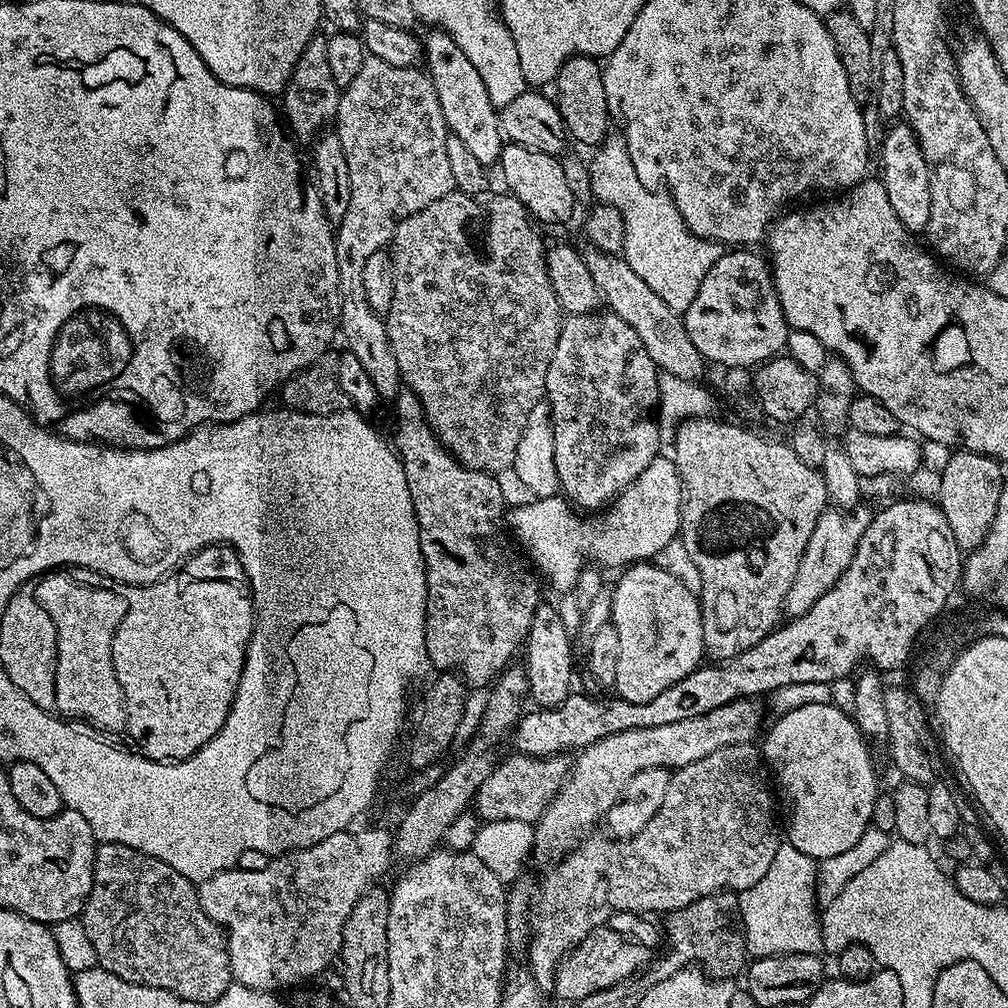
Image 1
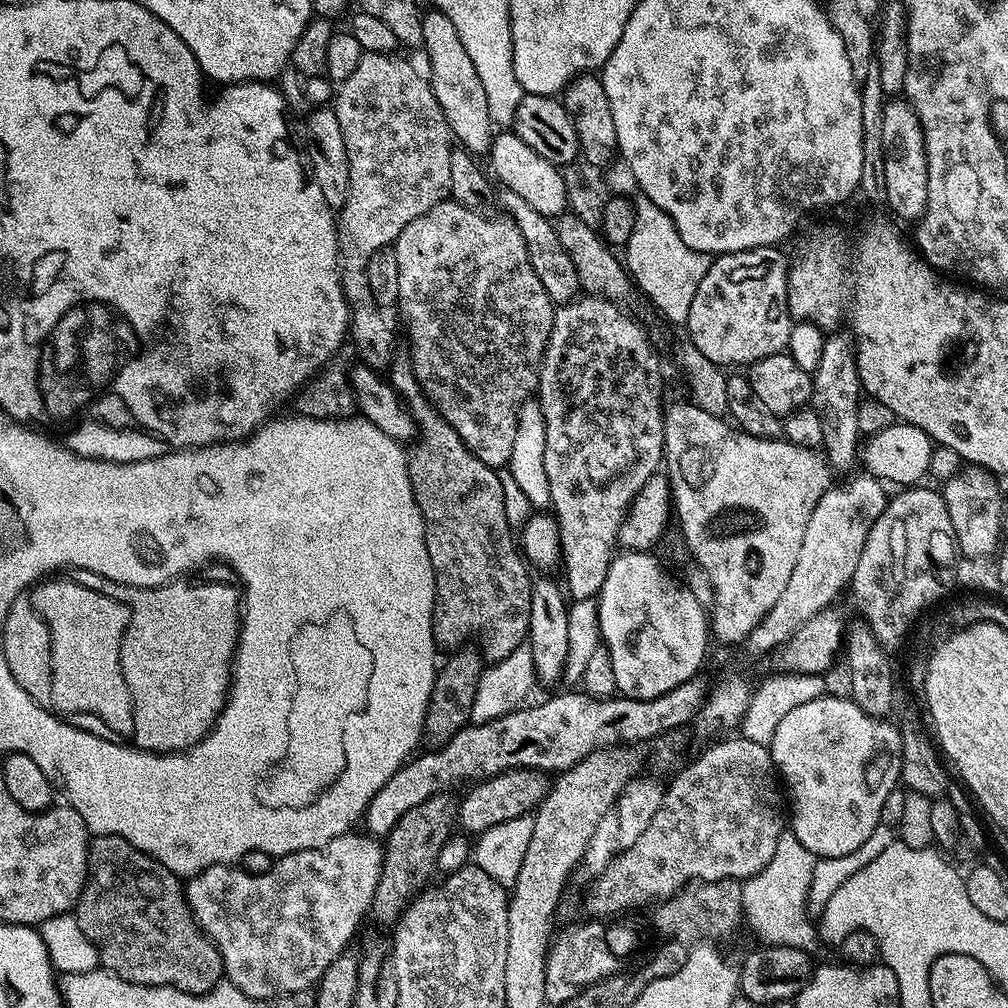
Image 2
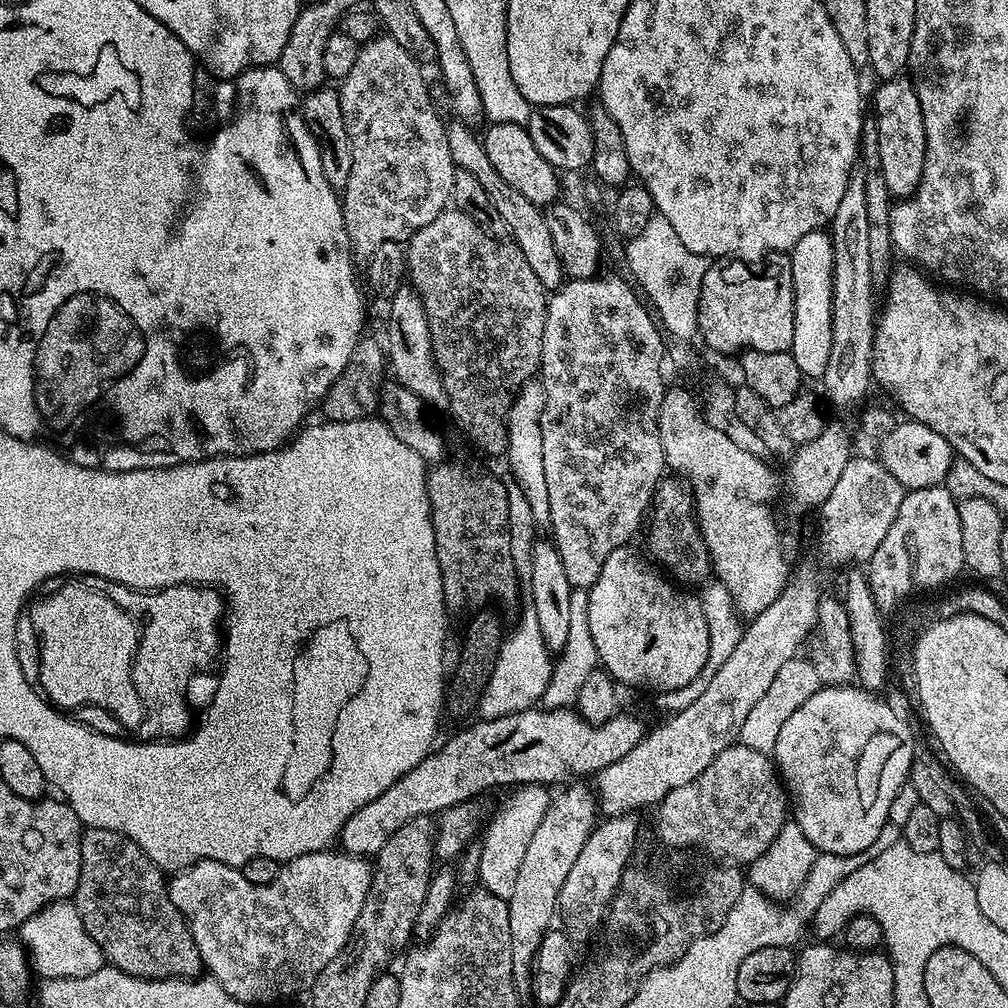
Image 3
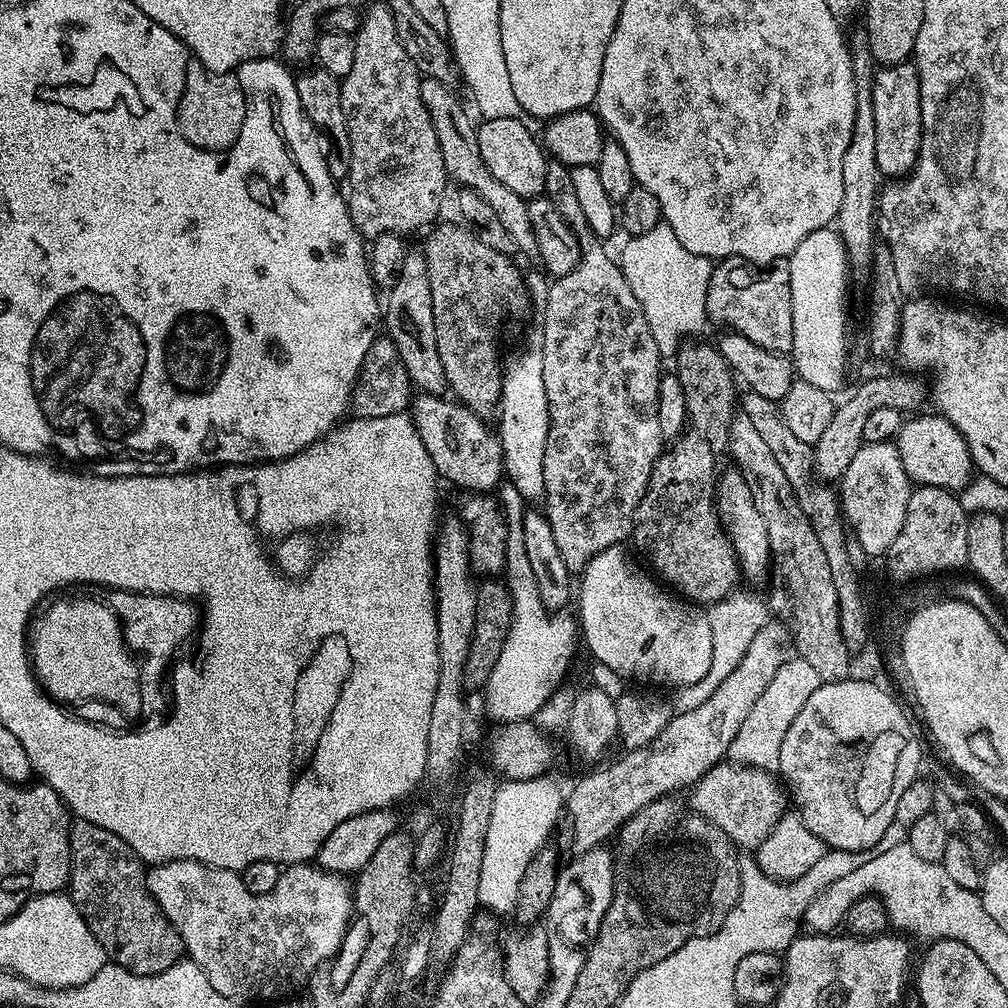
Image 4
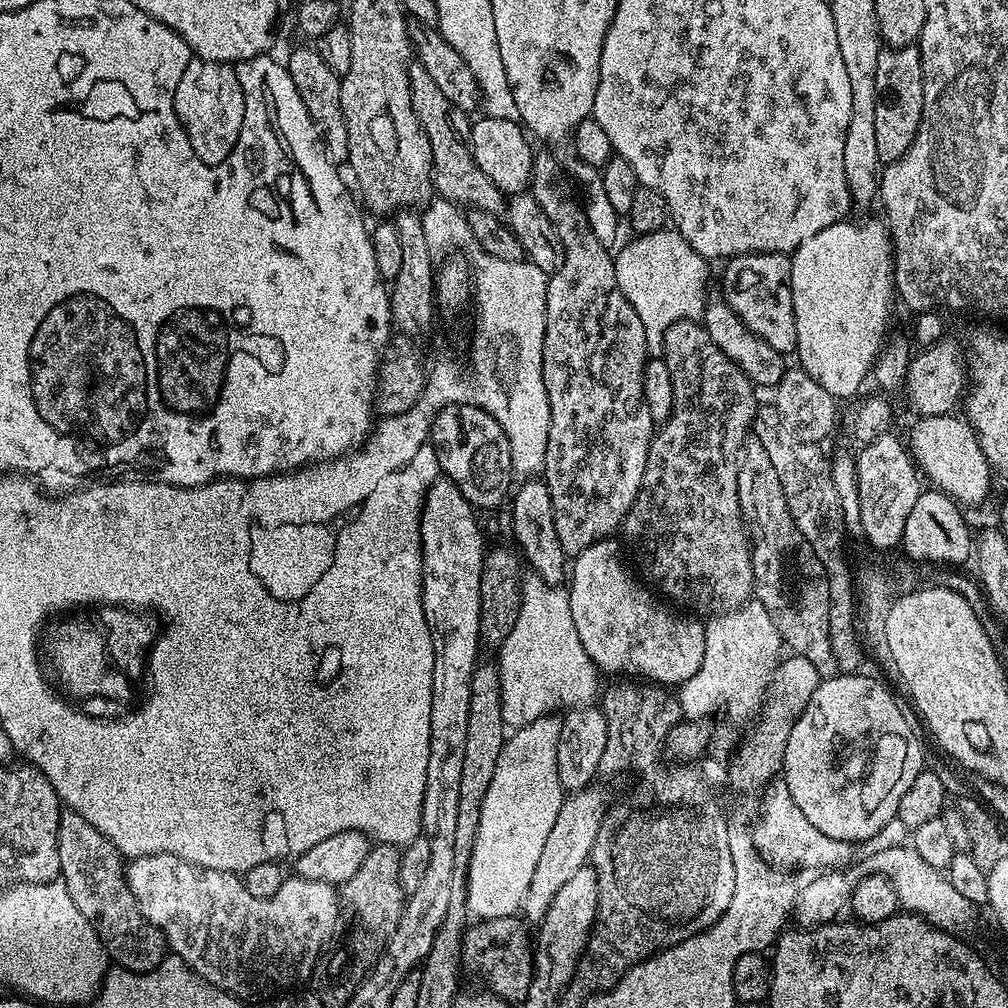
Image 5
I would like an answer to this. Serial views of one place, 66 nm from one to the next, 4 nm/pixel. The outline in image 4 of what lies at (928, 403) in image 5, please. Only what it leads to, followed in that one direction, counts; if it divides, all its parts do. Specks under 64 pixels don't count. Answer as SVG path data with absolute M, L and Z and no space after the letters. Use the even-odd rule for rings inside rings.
M912 374L904 376L872 376L864 380L852 392L849 400L839 401L836 404L834 414L830 418L830 426L818 438L814 446L814 472L821 481L836 482L846 474L846 466L858 454L860 445L864 443L864 427L870 414L874 410L886 410L893 408L901 414L912 414L926 404L926 388L919 384L917 377ZM916 408L916 409L915 409Z

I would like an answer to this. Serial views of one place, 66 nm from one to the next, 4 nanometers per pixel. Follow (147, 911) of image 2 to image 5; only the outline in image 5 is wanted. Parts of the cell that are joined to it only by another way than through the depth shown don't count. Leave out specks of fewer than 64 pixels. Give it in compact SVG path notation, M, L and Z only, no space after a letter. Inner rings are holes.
M64 808L58 818L58 858L64 888L72 899L69 900L71 907L85 916L90 926L94 926L105 952L108 953L109 961L128 972L153 972L166 959L164 935L144 917L134 894L130 894L126 860L114 846L114 842L107 840L101 829L90 826L90 822L82 818L82 814L78 814L73 808Z

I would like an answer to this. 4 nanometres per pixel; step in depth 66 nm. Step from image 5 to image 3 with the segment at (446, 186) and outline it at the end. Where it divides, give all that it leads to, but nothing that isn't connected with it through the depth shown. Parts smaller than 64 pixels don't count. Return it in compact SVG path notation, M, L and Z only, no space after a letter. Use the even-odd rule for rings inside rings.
M453 119L451 123L447 125L448 145L452 161L456 163L457 169L469 172L474 178L478 178L478 182L482 182L486 194L490 194L491 204L497 211L498 218L501 219L506 232L509 232L507 235L522 250L526 263L530 266L530 270L534 270L538 282L542 282L545 290L559 288L566 280L564 267L554 250L554 242L550 238L550 226L546 226L541 205L530 202L530 198L525 198L523 194L518 194L518 190L514 190L514 186L509 186L503 180L502 174L494 170L490 158L486 158L483 139L479 135L475 136L469 125L458 119Z

